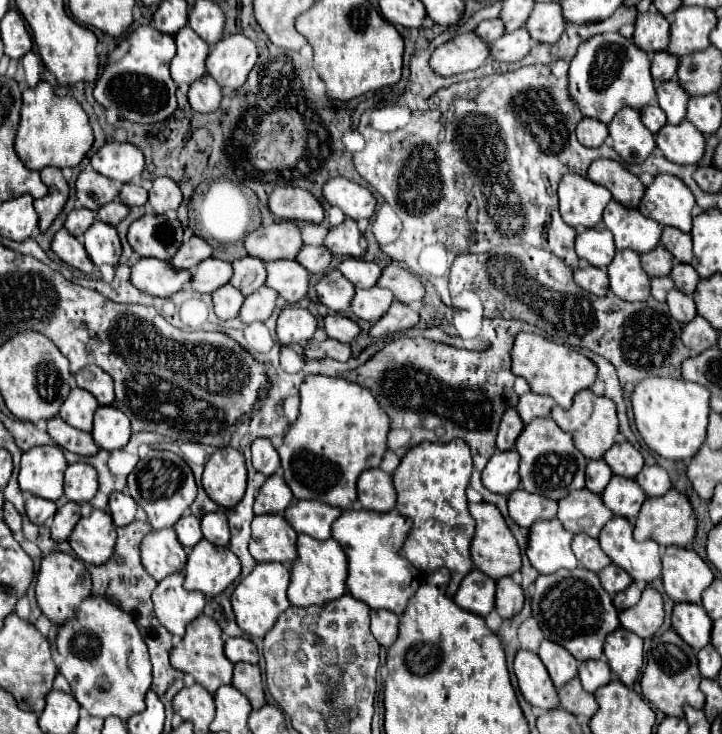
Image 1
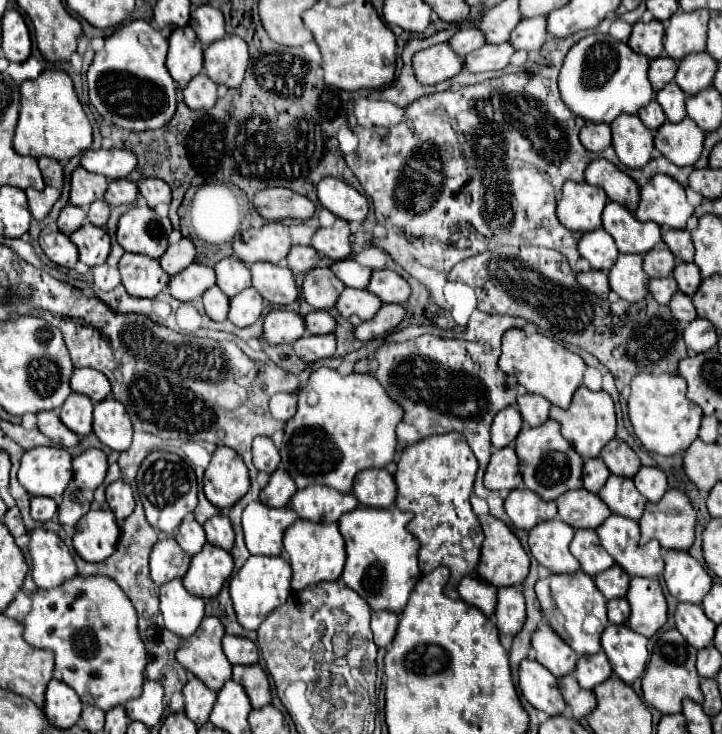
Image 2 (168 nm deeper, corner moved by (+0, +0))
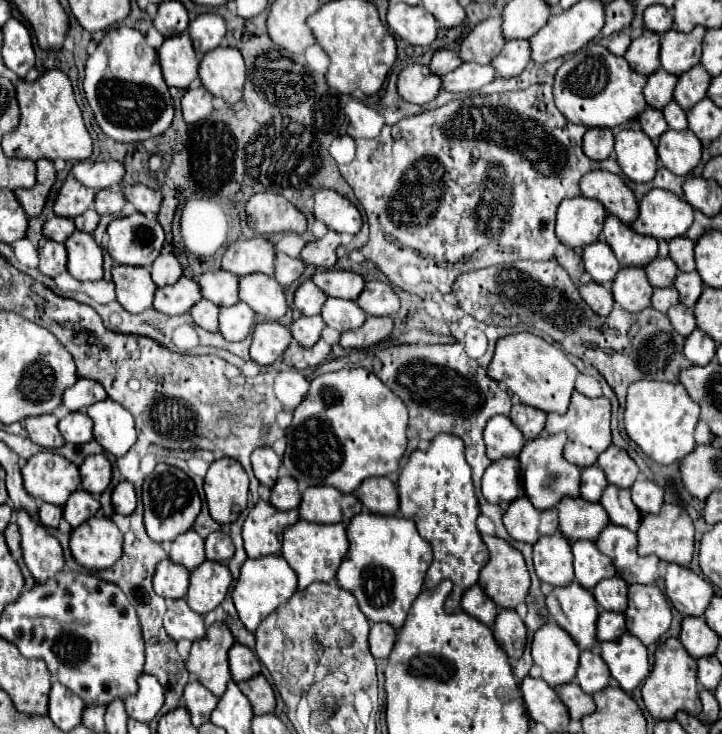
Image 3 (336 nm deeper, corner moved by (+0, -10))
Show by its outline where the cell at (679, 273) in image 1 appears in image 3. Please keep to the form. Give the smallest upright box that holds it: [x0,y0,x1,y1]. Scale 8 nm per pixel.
[674,271,704,307]

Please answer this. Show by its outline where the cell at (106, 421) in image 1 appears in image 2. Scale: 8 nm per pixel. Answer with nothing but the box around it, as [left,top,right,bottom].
[94,397,132,451]

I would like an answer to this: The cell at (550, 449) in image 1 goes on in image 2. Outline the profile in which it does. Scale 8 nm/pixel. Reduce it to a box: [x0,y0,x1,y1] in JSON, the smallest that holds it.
[514,419,584,501]

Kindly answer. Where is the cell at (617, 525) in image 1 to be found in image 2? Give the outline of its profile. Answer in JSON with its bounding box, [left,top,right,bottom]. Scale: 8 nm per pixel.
[598,515,664,577]

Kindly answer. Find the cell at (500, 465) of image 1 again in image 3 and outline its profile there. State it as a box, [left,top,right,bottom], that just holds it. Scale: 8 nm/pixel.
[482,457,522,505]

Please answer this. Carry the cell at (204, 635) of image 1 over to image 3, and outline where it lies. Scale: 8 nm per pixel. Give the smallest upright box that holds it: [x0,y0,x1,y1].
[186,623,236,697]

